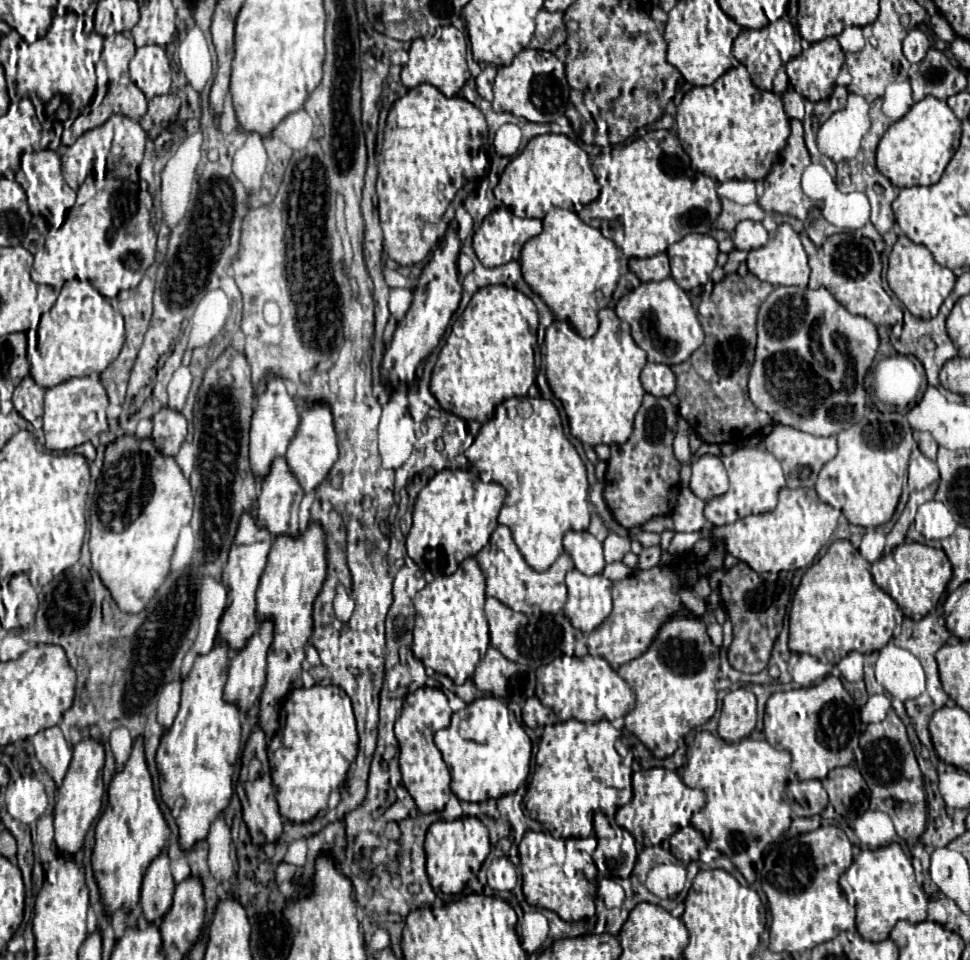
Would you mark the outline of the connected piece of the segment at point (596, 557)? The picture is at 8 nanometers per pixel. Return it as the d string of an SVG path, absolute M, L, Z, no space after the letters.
M568 532L562 544L572 556L576 570L582 574L594 576L604 570L606 562L602 556L602 542L598 542L590 532Z

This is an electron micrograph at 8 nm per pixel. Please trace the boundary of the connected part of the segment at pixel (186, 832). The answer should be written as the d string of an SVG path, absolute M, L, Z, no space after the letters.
M216 642L210 654L196 658L194 668L190 670L188 678L182 682L182 702L176 720L172 728L164 734L156 754L156 764L160 772L160 796L162 802L170 808L174 822L178 824L180 830L178 844L182 850L194 848L196 842L208 836L210 824L222 816L222 812L226 810L232 798L232 774L234 774L234 764L238 760L238 748L240 748L240 710L222 698L226 672L228 672L226 644Z

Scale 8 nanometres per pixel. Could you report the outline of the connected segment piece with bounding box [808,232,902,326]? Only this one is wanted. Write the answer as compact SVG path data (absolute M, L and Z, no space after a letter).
M834 234L820 248L818 254L810 258L810 288L828 288L832 296L850 312L868 318L874 326L894 326L902 320L900 306L892 304L892 298L882 288L882 262L868 238L858 238L854 234Z

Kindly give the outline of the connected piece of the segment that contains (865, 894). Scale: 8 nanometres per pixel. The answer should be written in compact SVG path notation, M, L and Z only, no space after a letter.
M888 844L876 850L862 850L839 880L846 899L856 908L856 928L864 940L886 940L898 920L918 924L926 920L928 896L916 882L912 862L900 844Z

